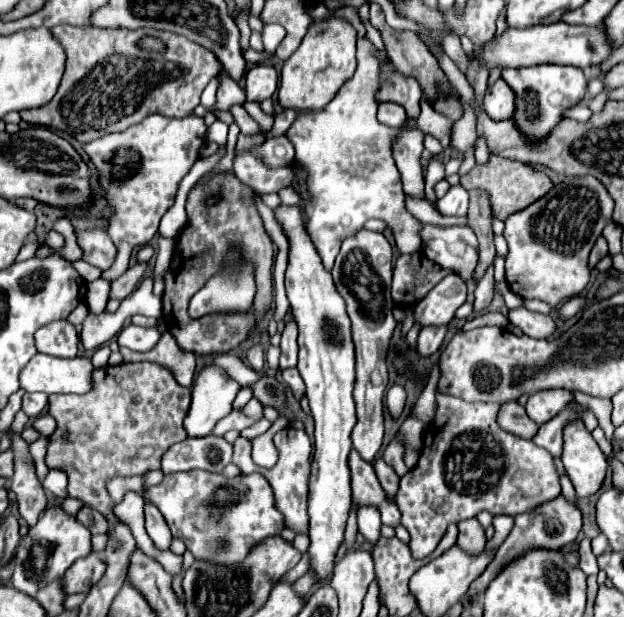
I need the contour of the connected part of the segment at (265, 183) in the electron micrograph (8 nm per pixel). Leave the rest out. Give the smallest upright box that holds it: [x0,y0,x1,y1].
[232,153,290,193]

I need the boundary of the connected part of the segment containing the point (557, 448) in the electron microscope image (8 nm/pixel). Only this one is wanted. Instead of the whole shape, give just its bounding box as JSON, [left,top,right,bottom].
[534,409,580,457]

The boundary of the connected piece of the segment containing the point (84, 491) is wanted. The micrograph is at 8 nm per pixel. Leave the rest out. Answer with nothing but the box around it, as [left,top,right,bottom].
[46,363,191,529]

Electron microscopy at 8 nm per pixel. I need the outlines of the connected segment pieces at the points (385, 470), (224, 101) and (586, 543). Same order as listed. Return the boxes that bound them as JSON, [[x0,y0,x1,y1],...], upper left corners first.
[[374,457,400,495],[214,73,244,111],[578,539,598,575]]

